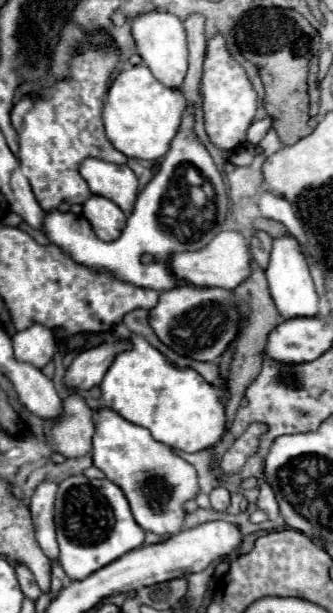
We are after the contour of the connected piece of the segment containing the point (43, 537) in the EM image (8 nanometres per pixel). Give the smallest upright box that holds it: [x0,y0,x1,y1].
[31,481,57,559]

